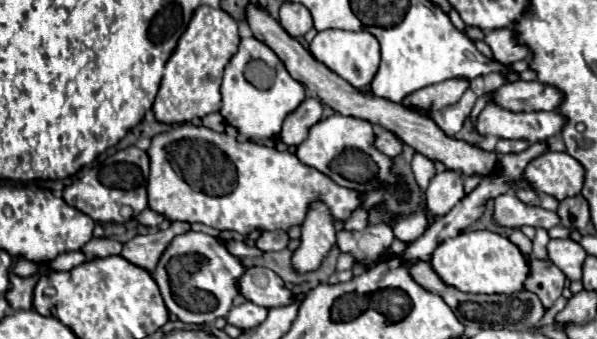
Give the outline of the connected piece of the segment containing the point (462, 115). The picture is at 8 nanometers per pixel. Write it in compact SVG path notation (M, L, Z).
M467 90L457 104L451 104L451 106L441 108L441 110L429 110L427 116L429 116L447 136L455 136L455 134L461 130L461 126L463 126L463 122L467 120L467 116L471 114L475 100L477 100L475 92L473 92L473 90Z

